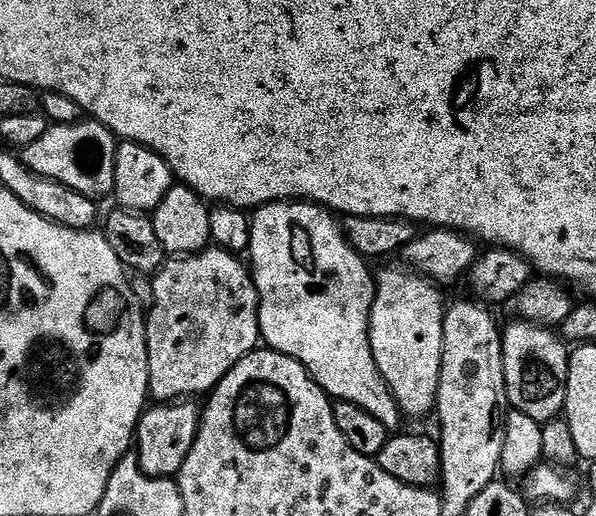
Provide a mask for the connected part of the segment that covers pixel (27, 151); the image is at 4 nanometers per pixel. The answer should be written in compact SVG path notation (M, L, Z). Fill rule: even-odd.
M84 118L79 124L52 124L38 142L30 142L22 149L22 159L34 174L62 182L70 190L78 190L78 194L101 198L114 189L117 143L117 137L105 124Z

